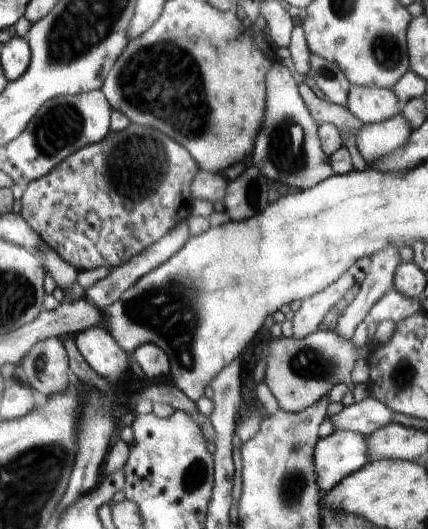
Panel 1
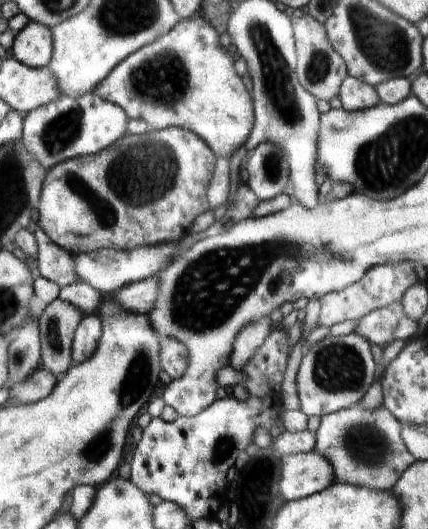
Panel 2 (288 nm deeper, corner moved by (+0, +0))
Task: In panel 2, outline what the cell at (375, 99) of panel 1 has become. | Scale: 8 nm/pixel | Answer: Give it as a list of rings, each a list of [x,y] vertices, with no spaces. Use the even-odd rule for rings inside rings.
[[[351,76],[343,80],[339,100],[341,100],[341,108],[347,112],[359,112],[359,110],[375,108],[375,104],[381,104],[377,88],[367,86],[367,82],[361,82]]]

